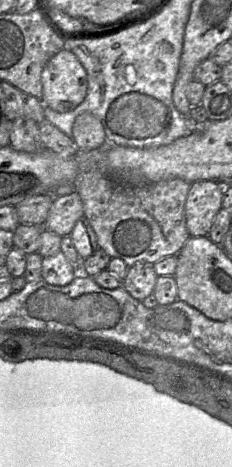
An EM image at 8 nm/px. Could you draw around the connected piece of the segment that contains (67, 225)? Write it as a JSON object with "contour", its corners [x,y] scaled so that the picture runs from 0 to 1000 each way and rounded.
{"contour":[[[310,411],[233,422],[185,493],[224,495],[263,507],[302,505],[336,471],[362,465],[362,443],[345,418]]]}

